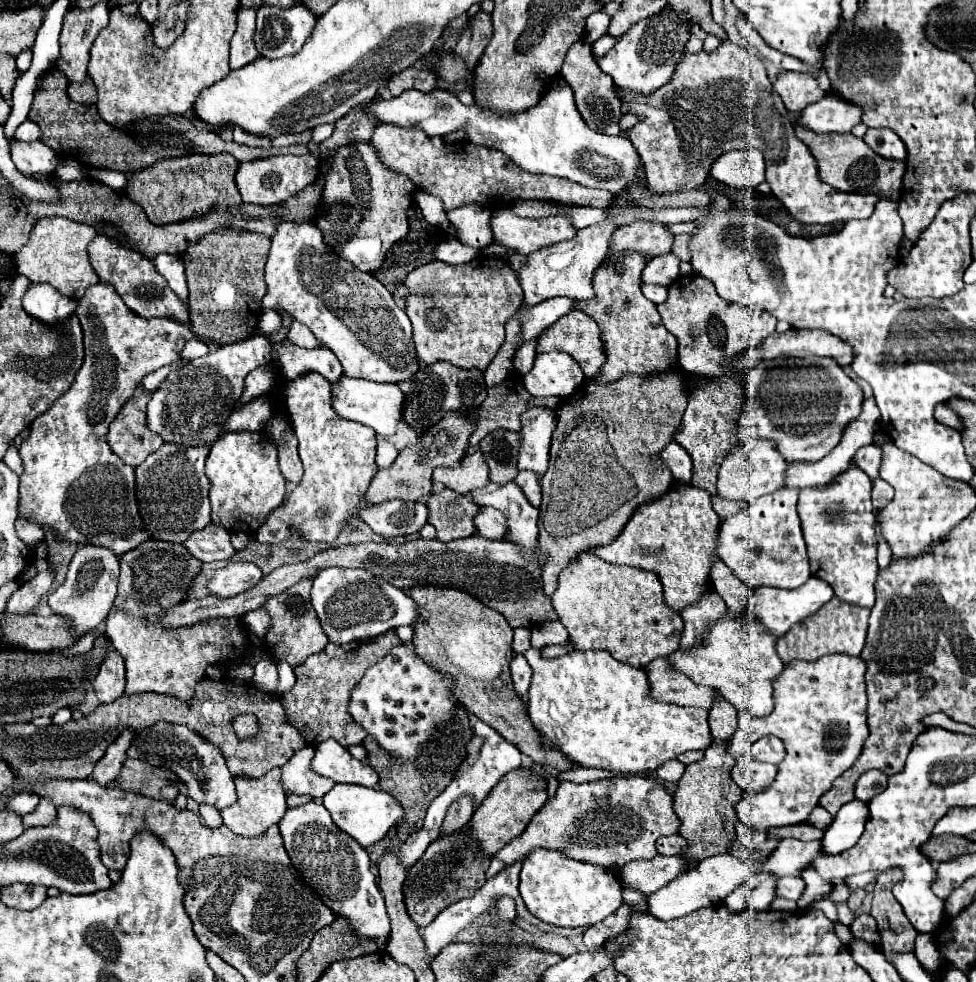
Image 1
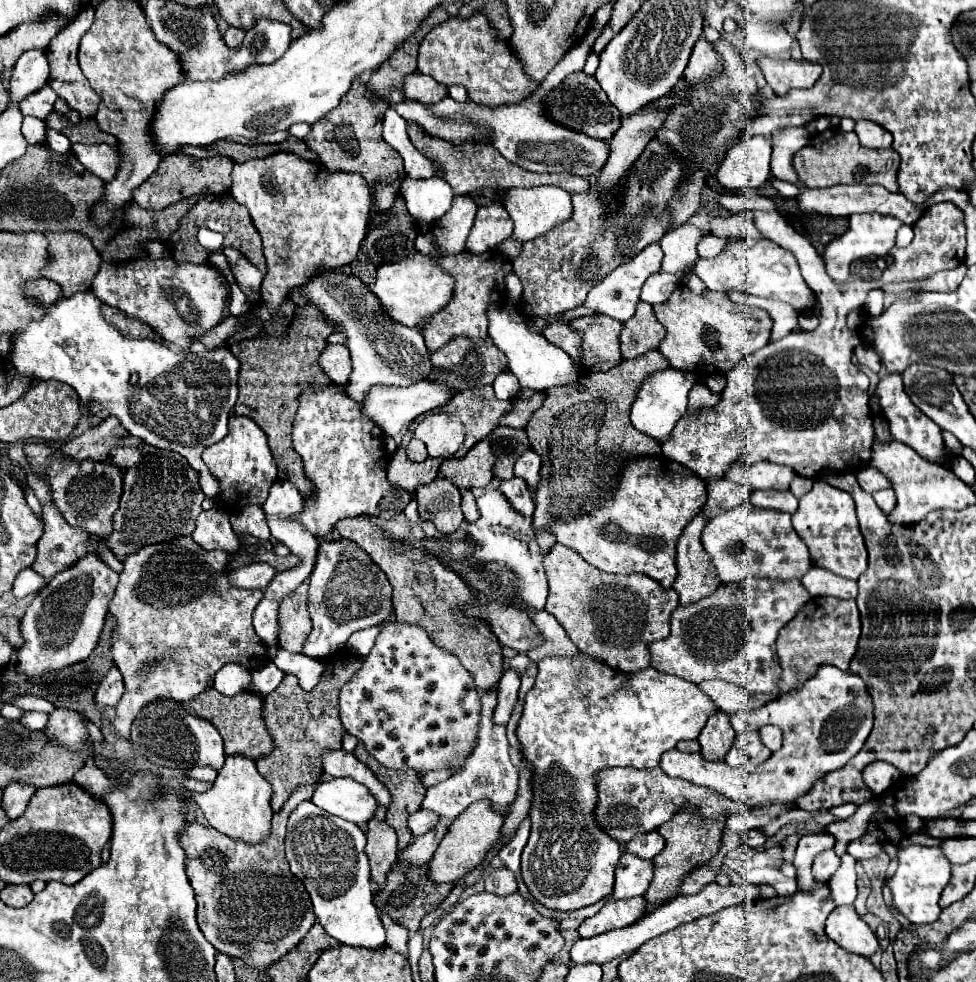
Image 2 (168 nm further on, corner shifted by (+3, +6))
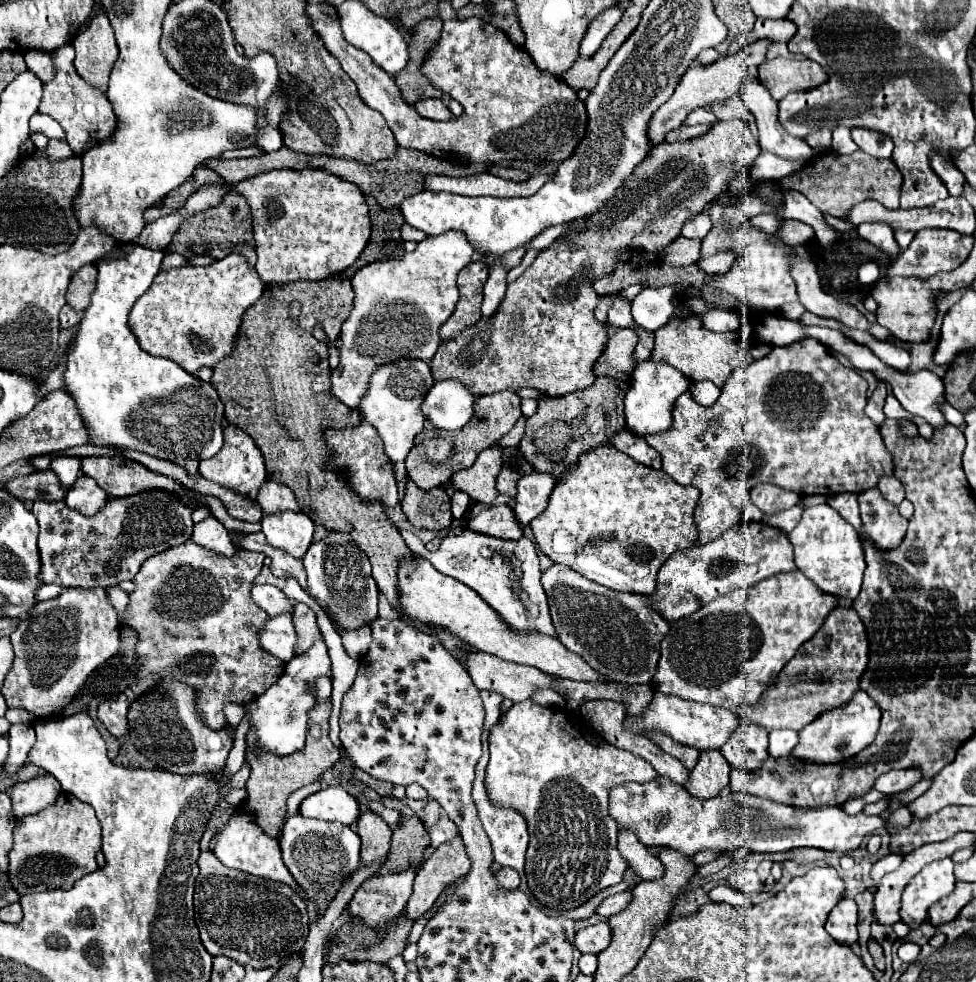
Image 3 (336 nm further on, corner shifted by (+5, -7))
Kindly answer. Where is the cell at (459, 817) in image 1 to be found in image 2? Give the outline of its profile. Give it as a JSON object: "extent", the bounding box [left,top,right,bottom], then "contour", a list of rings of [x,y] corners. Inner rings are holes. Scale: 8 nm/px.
{"extent":[399,820,447,864],"contour":[[[439,820],[439,824],[431,832],[427,832],[419,840],[413,840],[409,844],[409,848],[401,852],[399,862],[403,860],[407,864],[427,864],[433,858],[437,846],[439,846],[439,842],[443,840],[445,834],[447,834],[447,822]]]}

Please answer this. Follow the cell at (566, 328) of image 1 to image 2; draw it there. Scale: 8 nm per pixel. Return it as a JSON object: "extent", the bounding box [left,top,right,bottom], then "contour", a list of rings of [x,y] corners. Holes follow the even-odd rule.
{"extent":[569,316,621,372],"contour":[[[581,316],[569,322],[569,328],[583,334],[581,366],[585,372],[607,372],[621,362],[619,332],[621,322],[609,316]]]}

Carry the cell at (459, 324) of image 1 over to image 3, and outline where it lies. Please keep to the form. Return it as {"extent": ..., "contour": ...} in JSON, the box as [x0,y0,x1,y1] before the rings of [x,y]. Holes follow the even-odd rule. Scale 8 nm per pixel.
{"extent":[441,261,487,341],"contour":[[[473,261],[465,265],[459,273],[459,303],[447,323],[441,327],[441,339],[447,341],[461,333],[461,329],[477,323],[481,319],[481,303],[483,303],[483,285],[487,281],[487,269],[483,261]]]}

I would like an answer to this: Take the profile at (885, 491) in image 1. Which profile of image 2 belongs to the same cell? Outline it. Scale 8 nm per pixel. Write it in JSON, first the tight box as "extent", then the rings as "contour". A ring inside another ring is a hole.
{"extent":[873,488,895,514],"contour":[[[885,488],[885,490],[875,492],[875,494],[873,494],[873,498],[875,498],[877,506],[879,506],[885,514],[887,514],[887,512],[891,512],[891,508],[895,506],[895,492],[893,492],[891,488]]]}

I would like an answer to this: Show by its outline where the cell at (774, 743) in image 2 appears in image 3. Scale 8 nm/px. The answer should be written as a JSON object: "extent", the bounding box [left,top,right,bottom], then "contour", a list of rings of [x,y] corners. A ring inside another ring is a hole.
{"extent":[769,729,799,757],"contour":[[[773,729],[769,731],[769,755],[781,757],[789,755],[789,751],[799,743],[797,731],[793,729]]]}

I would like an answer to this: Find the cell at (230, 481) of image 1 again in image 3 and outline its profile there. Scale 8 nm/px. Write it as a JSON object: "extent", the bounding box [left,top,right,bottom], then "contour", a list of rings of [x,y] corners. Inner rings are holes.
{"extent":[199,425,267,499],"contour":[[[227,425],[223,429],[223,447],[221,447],[221,451],[211,459],[201,461],[199,463],[199,473],[205,479],[215,481],[219,485],[225,485],[225,487],[249,497],[249,499],[255,499],[259,487],[267,481],[267,471],[265,471],[265,465],[263,465],[261,451],[253,443],[253,439],[235,425]]]}

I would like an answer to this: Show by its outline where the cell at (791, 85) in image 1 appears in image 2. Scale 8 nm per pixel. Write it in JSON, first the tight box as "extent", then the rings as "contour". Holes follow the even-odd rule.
{"extent":[757,58,821,96],"contour":[[[759,58],[757,64],[777,96],[785,96],[793,88],[811,88],[821,76],[821,66],[807,60]]]}

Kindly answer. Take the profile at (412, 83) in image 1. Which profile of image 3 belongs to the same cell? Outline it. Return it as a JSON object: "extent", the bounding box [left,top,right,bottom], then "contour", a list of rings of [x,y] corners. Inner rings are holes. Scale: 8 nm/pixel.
{"extent":[415,99,453,121],"contour":[[[423,99],[415,103],[415,109],[419,115],[433,119],[433,121],[451,121],[453,113],[441,99]]]}

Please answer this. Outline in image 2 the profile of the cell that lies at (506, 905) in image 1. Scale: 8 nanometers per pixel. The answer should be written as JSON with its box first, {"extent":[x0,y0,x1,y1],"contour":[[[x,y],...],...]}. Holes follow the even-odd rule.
{"extent":[485,868,517,896],"contour":[[[497,868],[491,870],[485,878],[485,890],[497,896],[509,896],[513,892],[517,892],[517,882],[515,876],[511,872],[507,872],[507,868]]]}

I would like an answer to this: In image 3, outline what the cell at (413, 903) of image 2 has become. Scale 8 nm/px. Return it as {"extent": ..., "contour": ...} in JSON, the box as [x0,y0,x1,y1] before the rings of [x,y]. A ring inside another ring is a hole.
{"extent":[327,913,413,965],"contour":[[[401,913],[401,917],[397,917],[397,921],[387,929],[387,933],[377,933],[373,929],[369,931],[365,925],[361,925],[361,921],[355,921],[355,919],[347,921],[345,925],[341,925],[331,935],[331,947],[327,951],[327,963],[339,963],[339,961],[347,959],[347,961],[373,961],[373,963],[385,965],[391,957],[403,953],[405,939],[407,939],[411,927],[413,927],[413,921],[409,921],[405,917],[405,913]]]}

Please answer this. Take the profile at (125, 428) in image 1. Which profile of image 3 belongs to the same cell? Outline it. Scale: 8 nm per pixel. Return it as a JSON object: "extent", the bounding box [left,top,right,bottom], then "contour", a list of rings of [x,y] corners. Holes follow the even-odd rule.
{"extent":[3,471,67,501],"contour":[[[53,471],[15,477],[3,487],[21,501],[63,501],[67,495],[67,491],[61,489]]]}

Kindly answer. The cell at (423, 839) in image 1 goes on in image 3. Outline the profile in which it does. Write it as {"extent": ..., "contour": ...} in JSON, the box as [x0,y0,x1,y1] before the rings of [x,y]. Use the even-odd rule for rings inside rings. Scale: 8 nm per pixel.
{"extent":[423,799,441,829],"contour":[[[429,799],[427,805],[425,805],[425,809],[423,809],[423,825],[425,825],[425,829],[429,829],[431,825],[435,825],[437,819],[439,819],[439,815],[441,815],[441,805],[437,805],[435,799]]]}

